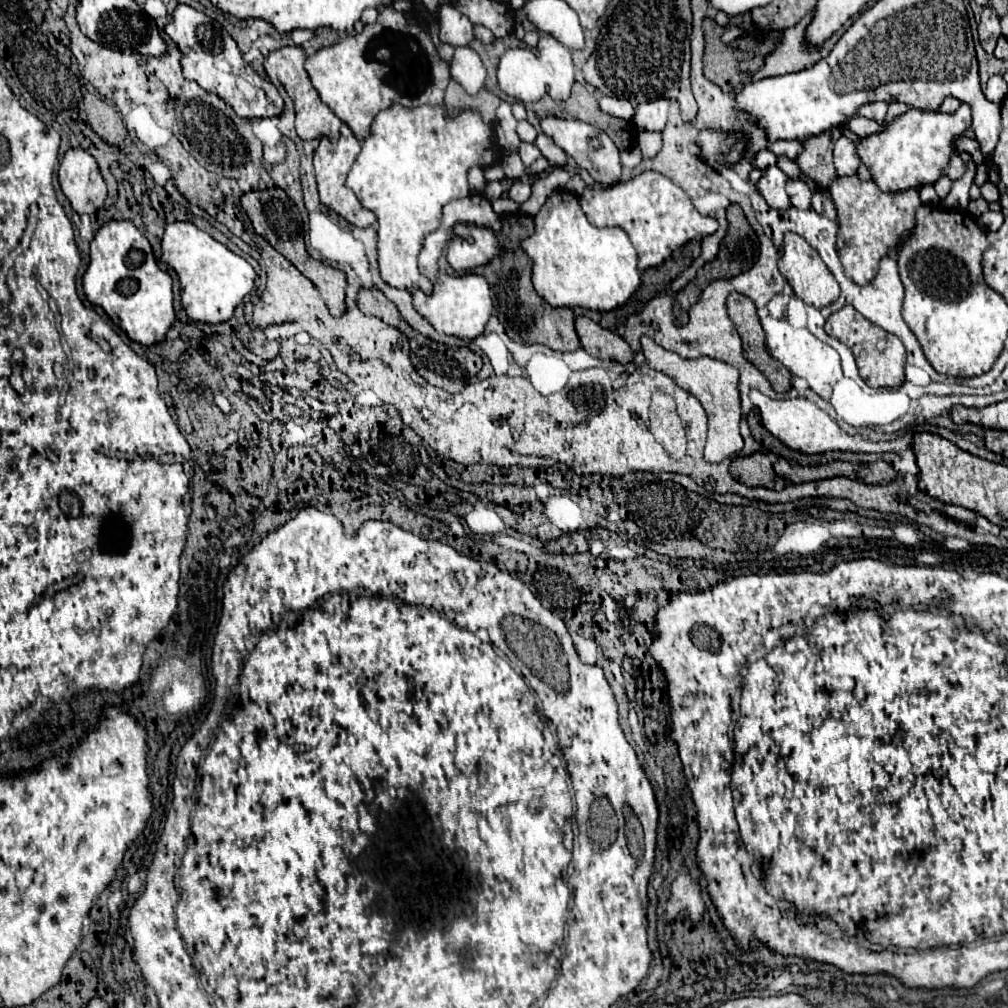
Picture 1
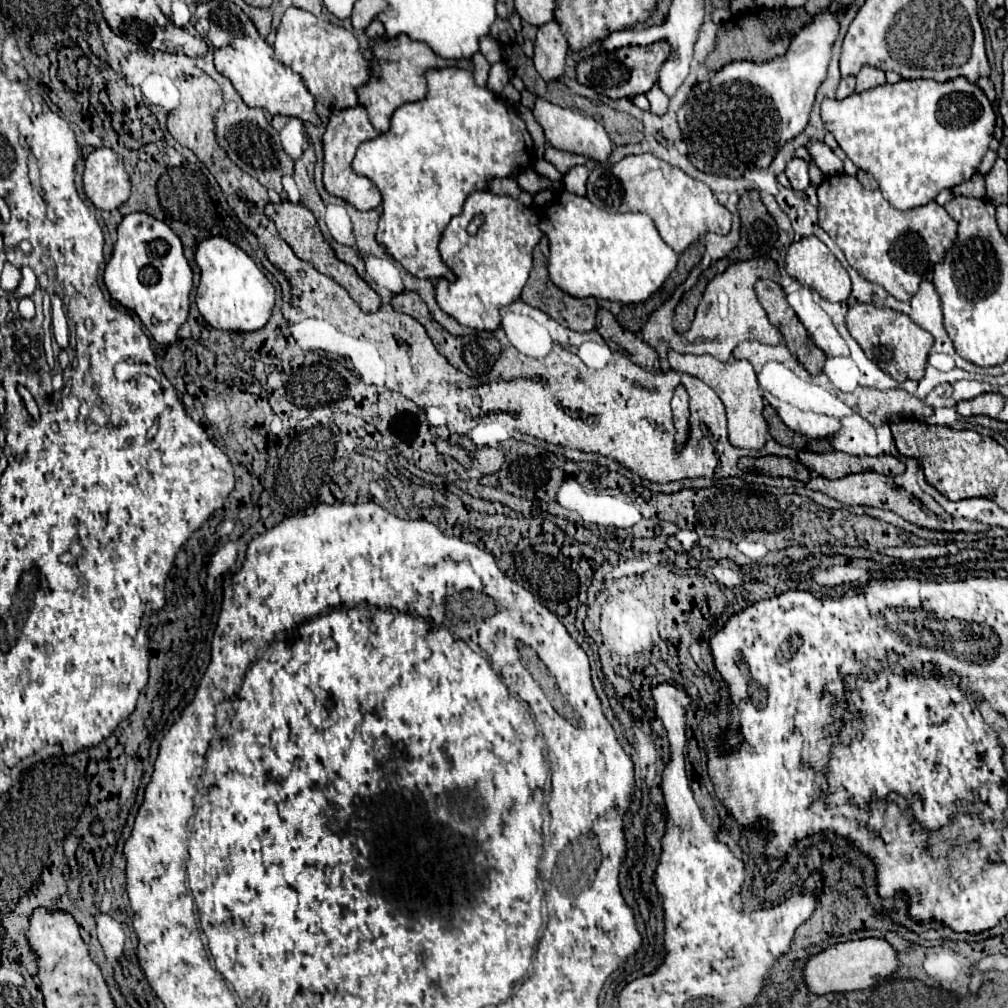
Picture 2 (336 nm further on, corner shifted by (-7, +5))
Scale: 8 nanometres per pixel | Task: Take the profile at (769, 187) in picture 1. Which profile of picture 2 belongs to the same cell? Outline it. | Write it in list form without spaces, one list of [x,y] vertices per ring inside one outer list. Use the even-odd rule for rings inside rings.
[[[794,157],[786,165],[786,177],[790,179],[794,191],[804,191],[810,185],[810,181],[808,181],[808,163],[804,159]]]

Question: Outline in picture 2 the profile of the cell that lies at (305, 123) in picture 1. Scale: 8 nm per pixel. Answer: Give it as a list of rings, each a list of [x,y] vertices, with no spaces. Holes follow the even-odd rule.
[[[296,7],[286,9],[282,23],[276,31],[274,51],[276,51],[274,57],[280,63],[288,65],[294,73],[302,75],[316,103],[322,103],[324,107],[336,109],[354,107],[358,103],[356,91],[370,81],[372,63],[364,59],[364,55],[360,53],[360,45],[354,33],[344,27],[332,25],[324,19],[318,19],[316,15],[304,9]]]

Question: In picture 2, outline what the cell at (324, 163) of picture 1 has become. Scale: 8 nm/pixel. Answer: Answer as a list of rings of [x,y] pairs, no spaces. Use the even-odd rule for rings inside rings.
[[[362,105],[356,107],[348,107],[348,109],[332,109],[330,113],[330,121],[326,127],[326,133],[323,135],[323,183],[326,191],[330,195],[336,195],[344,201],[348,201],[350,205],[354,205],[360,211],[368,211],[368,209],[376,209],[382,201],[380,191],[376,189],[376,185],[362,175],[356,175],[350,167],[354,153],[358,149],[358,145],[362,141],[368,139],[376,139],[380,133],[374,129],[374,125],[368,121],[366,109]]]

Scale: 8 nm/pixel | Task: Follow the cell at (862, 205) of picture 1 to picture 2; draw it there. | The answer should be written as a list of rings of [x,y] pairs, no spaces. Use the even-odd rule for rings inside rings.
[[[836,173],[818,187],[818,223],[844,251],[848,263],[864,277],[884,287],[892,297],[910,301],[922,281],[932,279],[932,267],[956,239],[956,221],[936,201],[898,211],[878,189],[864,189],[856,177]]]

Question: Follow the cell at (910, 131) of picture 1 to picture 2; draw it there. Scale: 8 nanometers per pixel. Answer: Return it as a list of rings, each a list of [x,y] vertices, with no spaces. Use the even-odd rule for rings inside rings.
[[[956,77],[944,83],[932,79],[900,79],[894,85],[884,83],[864,93],[852,93],[842,101],[824,99],[820,117],[840,149],[858,169],[874,175],[884,199],[896,209],[926,205],[942,189],[952,189],[970,179],[988,151],[996,123],[996,113],[972,113],[972,83],[966,77]]]

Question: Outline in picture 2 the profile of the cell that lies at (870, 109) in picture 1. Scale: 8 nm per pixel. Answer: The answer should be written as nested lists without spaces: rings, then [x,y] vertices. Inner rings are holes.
[[[866,65],[864,69],[860,69],[860,73],[856,75],[856,91],[866,91],[866,89],[872,89],[872,87],[878,87],[886,83],[886,77],[884,77],[884,71],[882,69],[876,69],[876,67],[870,67]]]

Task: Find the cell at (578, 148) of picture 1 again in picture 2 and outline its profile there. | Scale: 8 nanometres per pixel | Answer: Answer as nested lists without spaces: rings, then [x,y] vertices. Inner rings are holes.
[[[536,99],[534,107],[532,107],[532,113],[538,121],[538,125],[544,129],[544,135],[546,135],[546,141],[560,149],[560,151],[568,151],[568,153],[576,153],[576,155],[584,155],[588,159],[594,159],[594,161],[606,161],[612,153],[612,141],[608,137],[608,133],[604,131],[604,127],[594,121],[592,117],[588,115],[582,115],[578,111],[572,111],[572,109],[566,109],[566,107],[558,107],[546,99]]]

